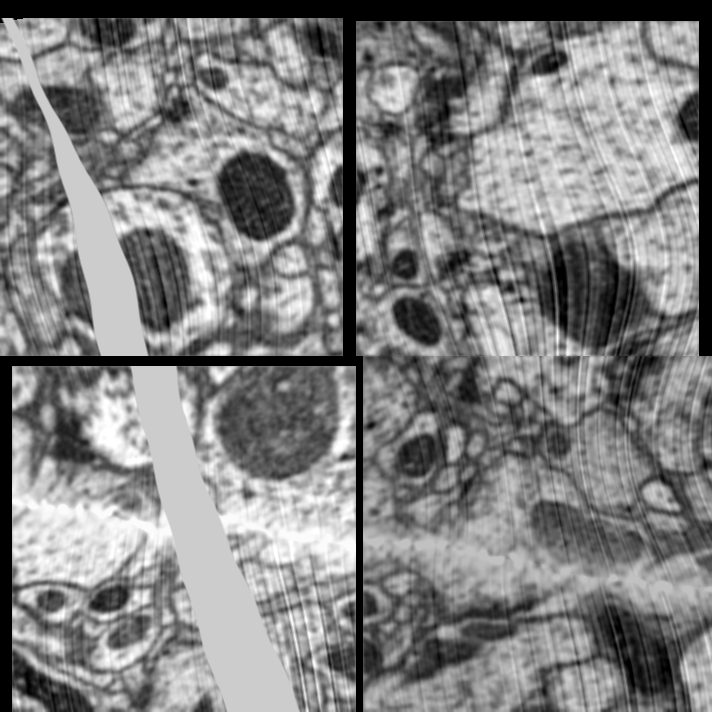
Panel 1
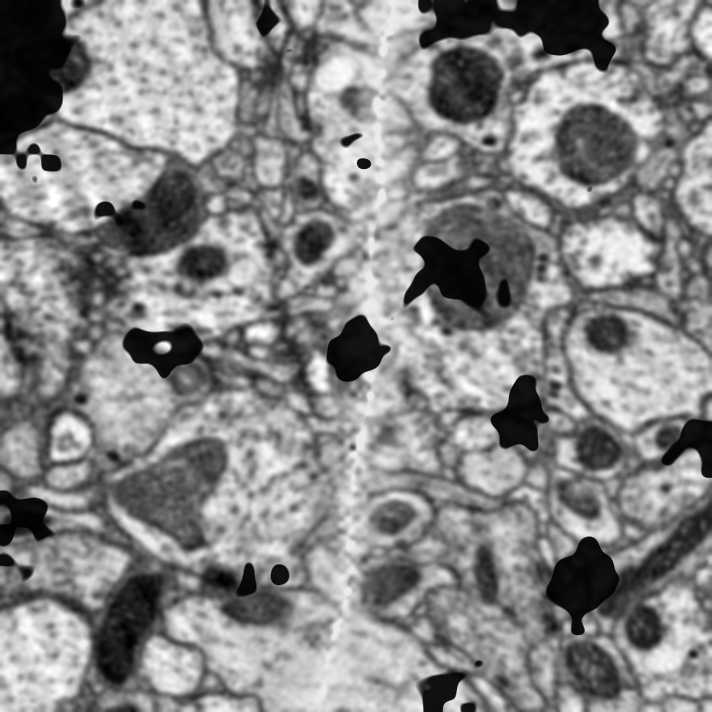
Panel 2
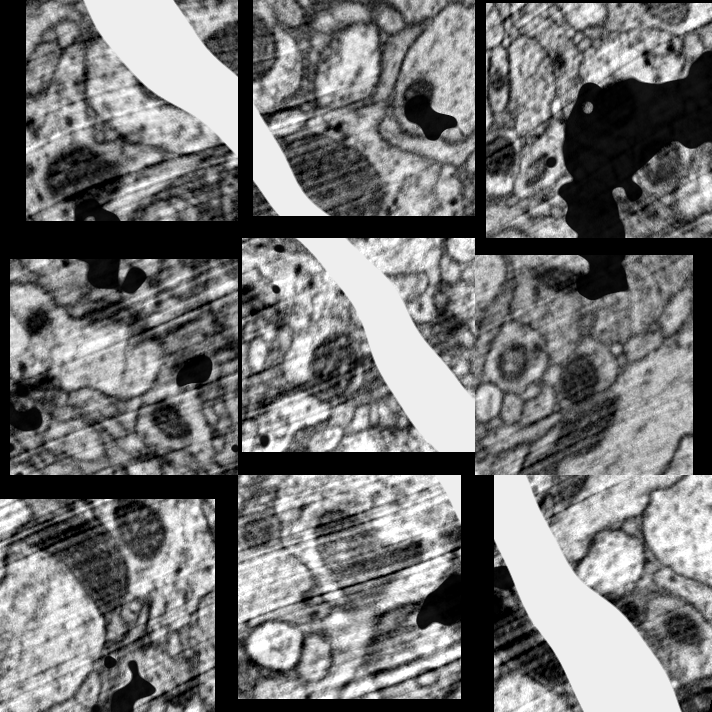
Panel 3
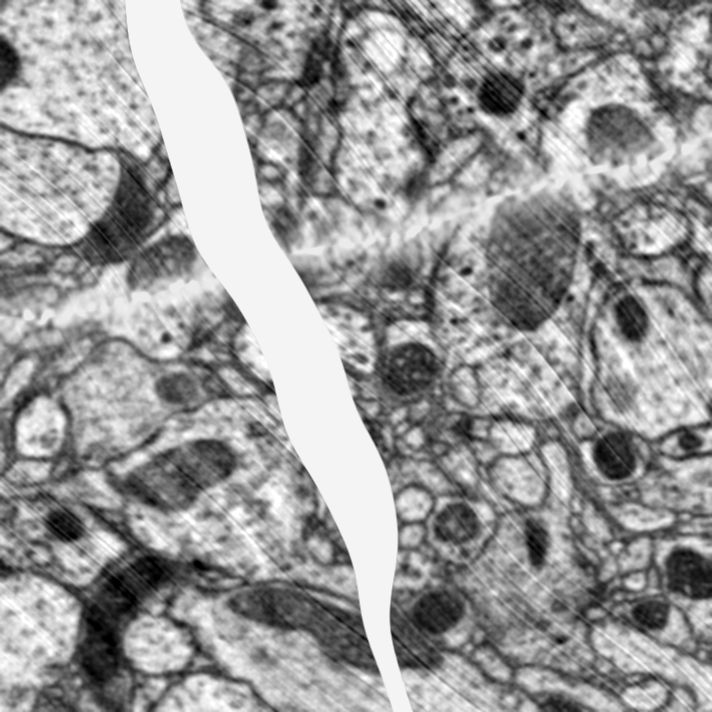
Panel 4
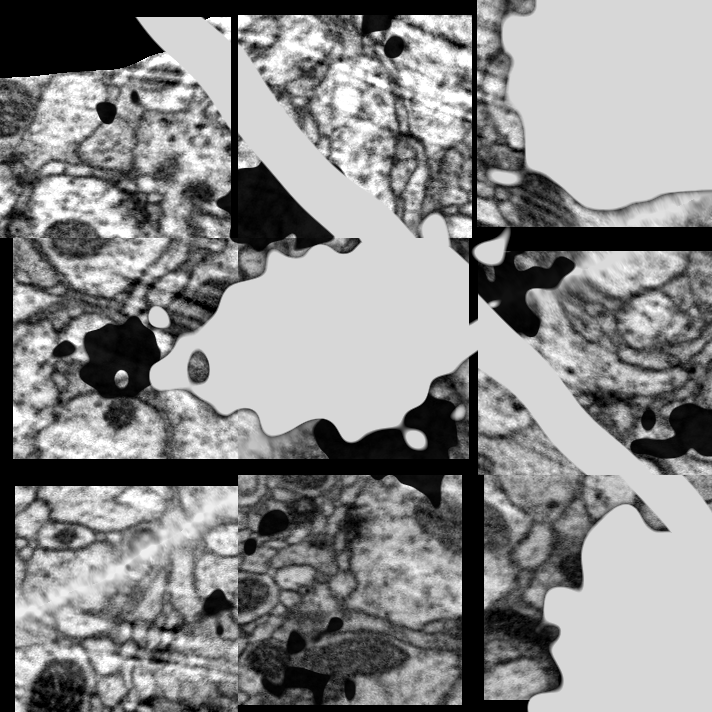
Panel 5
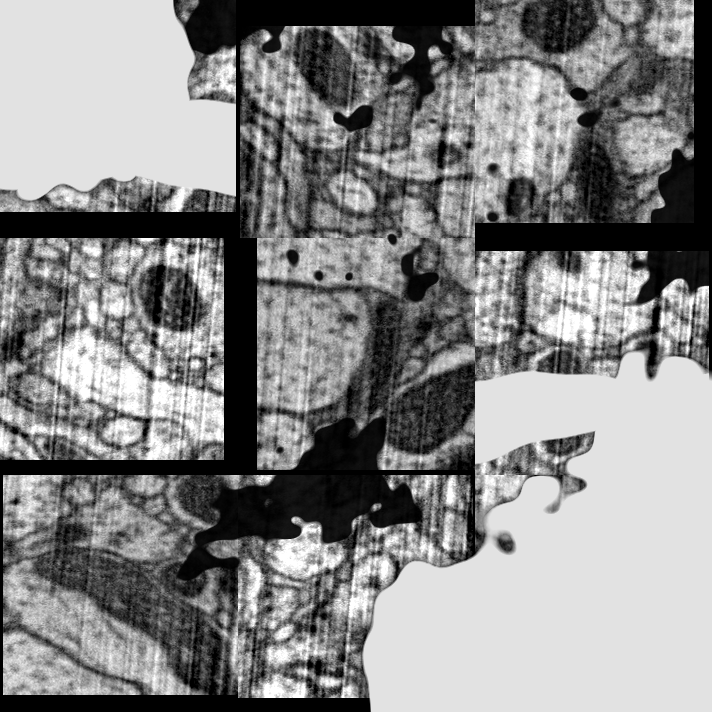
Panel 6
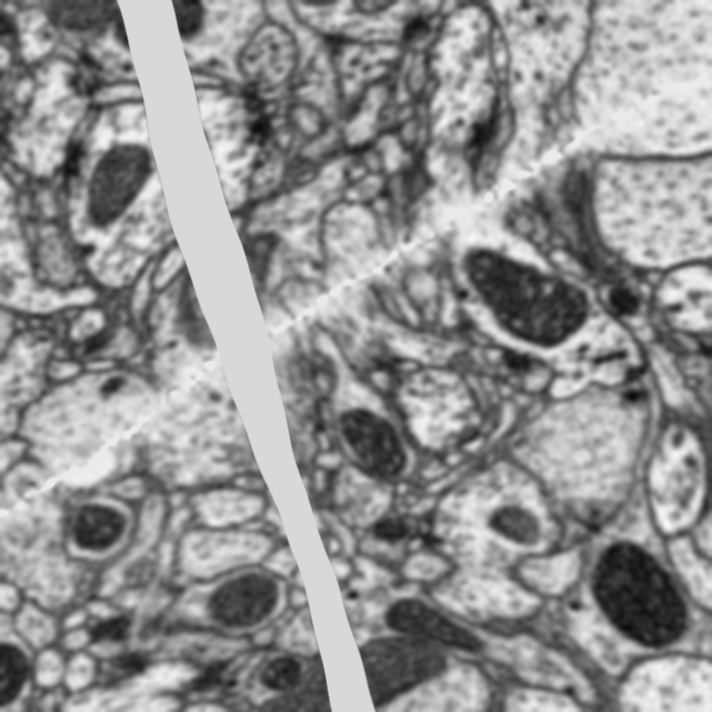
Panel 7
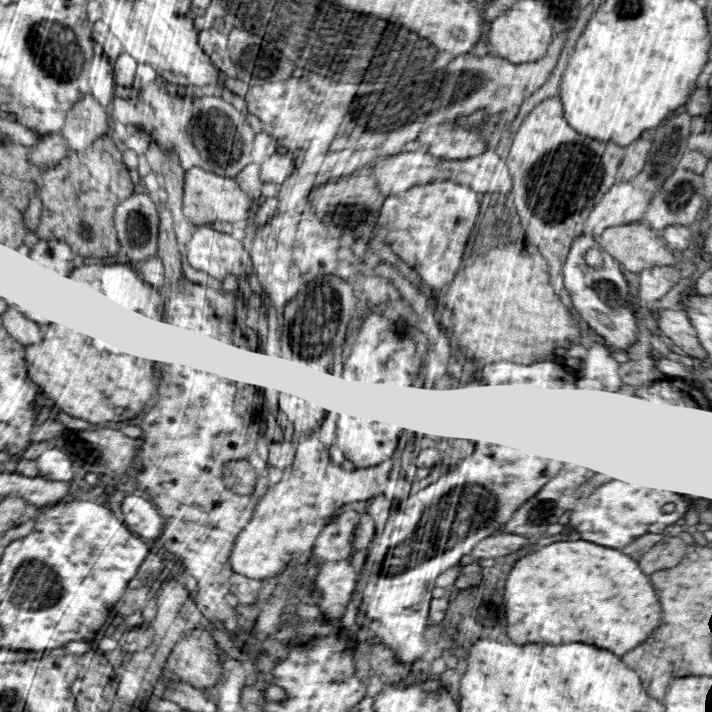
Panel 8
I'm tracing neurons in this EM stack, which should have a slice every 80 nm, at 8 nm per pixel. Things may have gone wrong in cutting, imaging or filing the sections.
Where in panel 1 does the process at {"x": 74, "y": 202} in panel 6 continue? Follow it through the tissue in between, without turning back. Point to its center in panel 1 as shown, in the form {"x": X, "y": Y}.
{"x": 657, "y": 495}

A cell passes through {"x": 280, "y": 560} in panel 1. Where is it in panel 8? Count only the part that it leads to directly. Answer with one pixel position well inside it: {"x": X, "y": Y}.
{"x": 217, "y": 255}

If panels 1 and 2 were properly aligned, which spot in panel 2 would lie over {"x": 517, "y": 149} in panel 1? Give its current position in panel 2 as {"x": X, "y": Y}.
{"x": 210, "y": 80}

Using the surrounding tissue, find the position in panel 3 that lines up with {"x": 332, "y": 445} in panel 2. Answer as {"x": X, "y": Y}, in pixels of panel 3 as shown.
{"x": 380, "y": 415}

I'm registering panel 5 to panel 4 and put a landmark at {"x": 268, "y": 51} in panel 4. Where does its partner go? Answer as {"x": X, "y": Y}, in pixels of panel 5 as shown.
{"x": 451, "y": 114}

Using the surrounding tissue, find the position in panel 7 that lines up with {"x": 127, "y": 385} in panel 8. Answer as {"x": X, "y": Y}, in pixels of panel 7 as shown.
{"x": 139, "y": 402}

